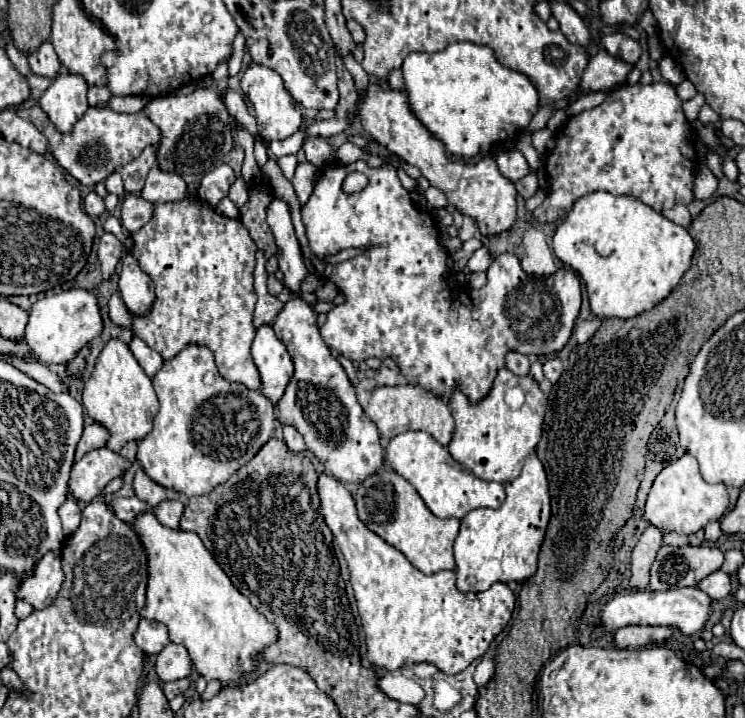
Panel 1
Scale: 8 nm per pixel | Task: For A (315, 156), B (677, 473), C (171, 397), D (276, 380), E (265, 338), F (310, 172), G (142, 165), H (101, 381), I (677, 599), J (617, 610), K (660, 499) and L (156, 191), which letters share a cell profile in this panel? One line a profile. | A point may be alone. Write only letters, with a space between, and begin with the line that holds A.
A
B K
C
D E
F
G
H
I J
L

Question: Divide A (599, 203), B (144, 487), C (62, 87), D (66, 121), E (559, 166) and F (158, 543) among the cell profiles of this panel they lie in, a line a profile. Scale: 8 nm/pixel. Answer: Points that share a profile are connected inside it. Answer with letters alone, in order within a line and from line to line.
A
B
C D
E
F

